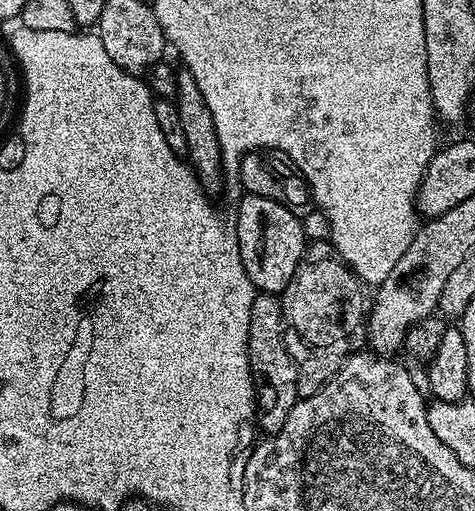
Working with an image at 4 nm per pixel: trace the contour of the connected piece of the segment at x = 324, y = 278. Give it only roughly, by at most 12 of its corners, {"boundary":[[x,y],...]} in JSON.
{"boundary":[[309,241],[282,294],[296,390],[368,338],[365,281]]}

